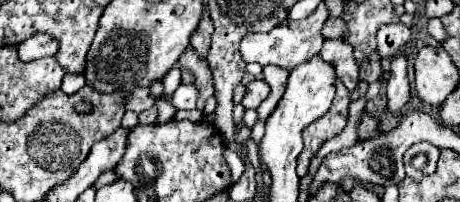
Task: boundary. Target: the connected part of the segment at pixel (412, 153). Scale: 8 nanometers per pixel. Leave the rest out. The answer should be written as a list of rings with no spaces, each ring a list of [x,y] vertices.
[[[421,141],[413,147],[407,149],[405,153],[405,171],[407,177],[421,181],[425,175],[431,175],[437,167],[437,159],[439,159],[439,147]]]

